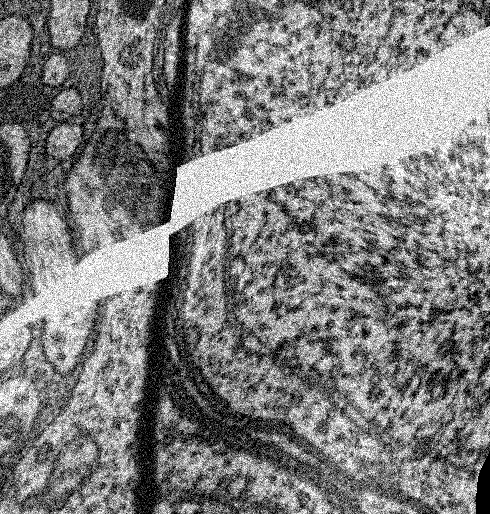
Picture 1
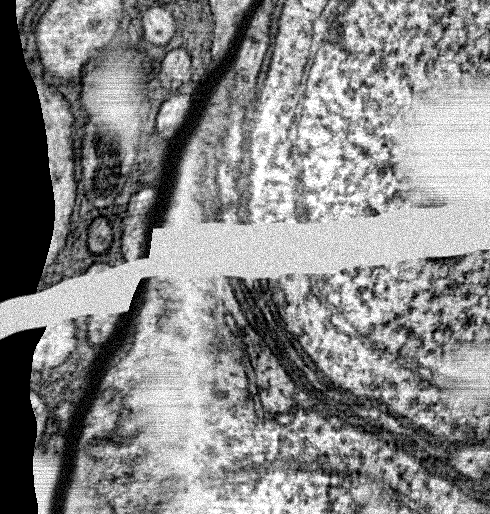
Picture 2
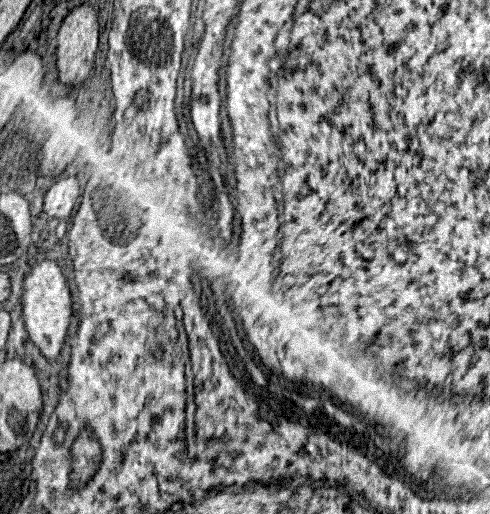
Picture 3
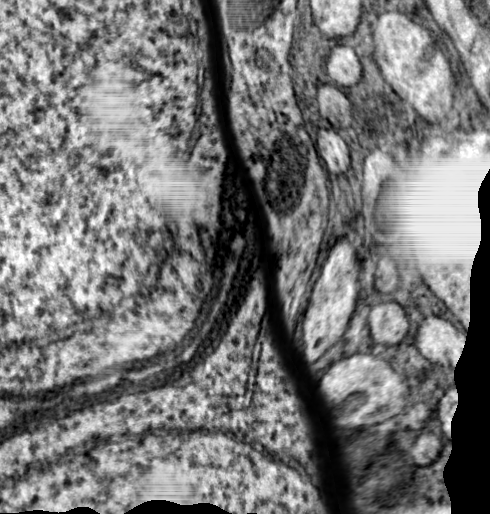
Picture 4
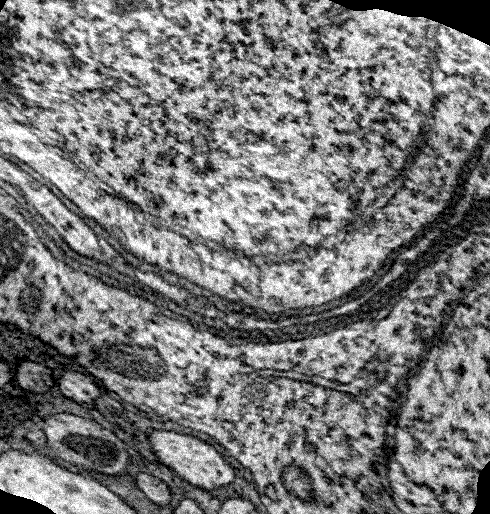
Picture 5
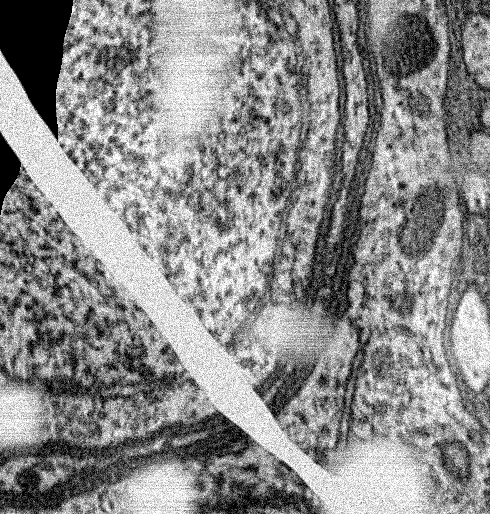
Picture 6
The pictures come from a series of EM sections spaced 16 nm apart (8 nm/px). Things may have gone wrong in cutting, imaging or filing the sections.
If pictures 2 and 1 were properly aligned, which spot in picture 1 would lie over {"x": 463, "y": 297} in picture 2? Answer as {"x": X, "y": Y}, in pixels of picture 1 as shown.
{"x": 393, "y": 327}

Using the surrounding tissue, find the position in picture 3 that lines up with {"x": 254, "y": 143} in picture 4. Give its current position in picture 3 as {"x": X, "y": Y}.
{"x": 164, "y": 196}

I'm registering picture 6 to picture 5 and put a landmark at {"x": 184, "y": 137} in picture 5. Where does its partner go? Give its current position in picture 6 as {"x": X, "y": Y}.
{"x": 211, "y": 182}

